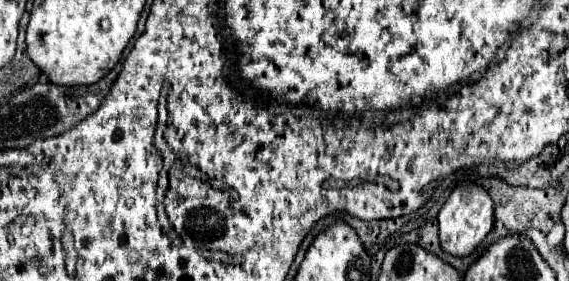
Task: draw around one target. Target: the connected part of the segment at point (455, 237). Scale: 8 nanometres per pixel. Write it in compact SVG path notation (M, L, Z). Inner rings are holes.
M461 183L459 187L455 187L447 199L447 203L441 207L439 215L439 239L441 239L441 247L457 257L465 257L469 255L485 237L487 233L493 229L493 221L495 221L495 213L493 213L493 201L489 197L489 193L475 183Z

